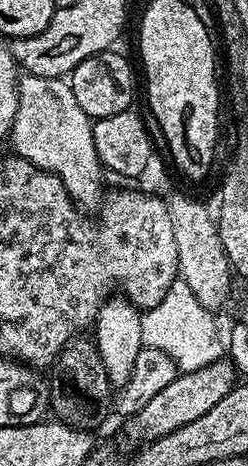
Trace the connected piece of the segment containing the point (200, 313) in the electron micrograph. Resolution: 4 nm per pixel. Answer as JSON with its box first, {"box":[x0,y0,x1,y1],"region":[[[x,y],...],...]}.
{"box":[141,277,226,372],"region":[[[178,277],[171,283],[162,301],[141,314],[142,341],[145,347],[160,349],[169,354],[181,372],[202,369],[212,362],[218,362],[226,351],[222,335],[220,339],[212,317],[213,312],[200,304],[188,283]]]}

